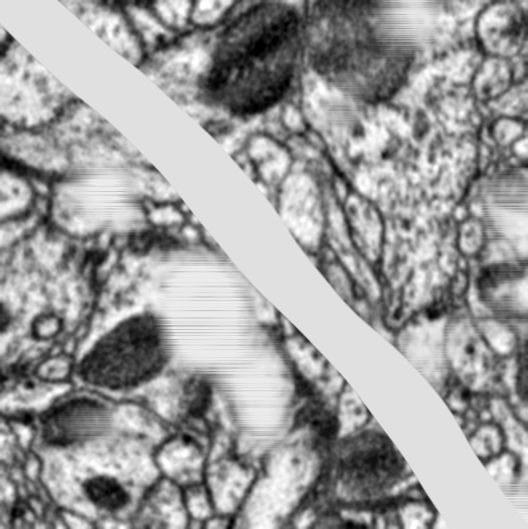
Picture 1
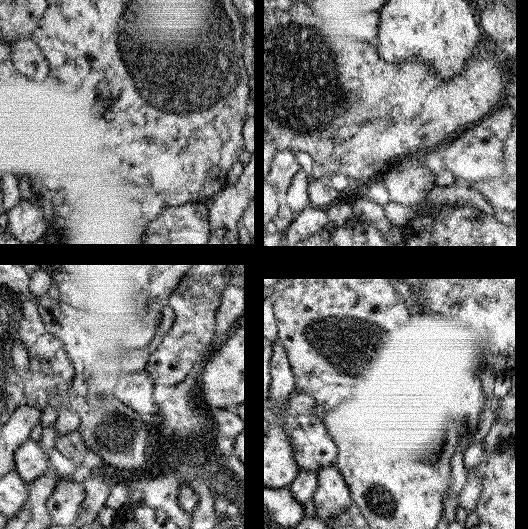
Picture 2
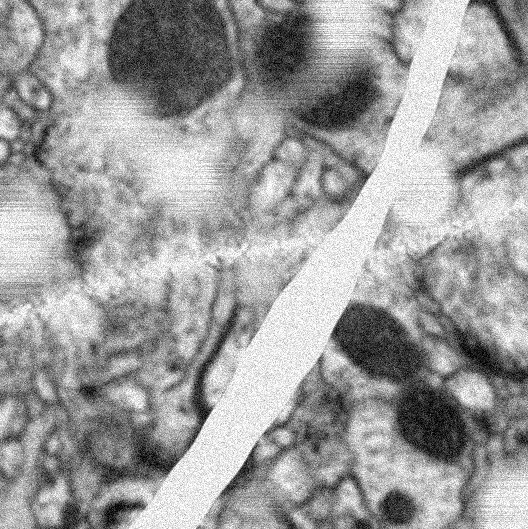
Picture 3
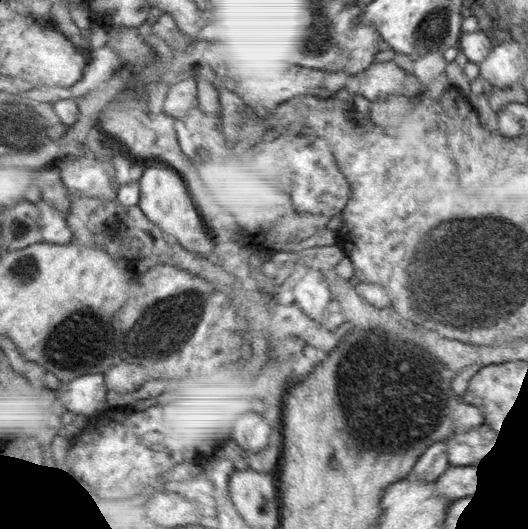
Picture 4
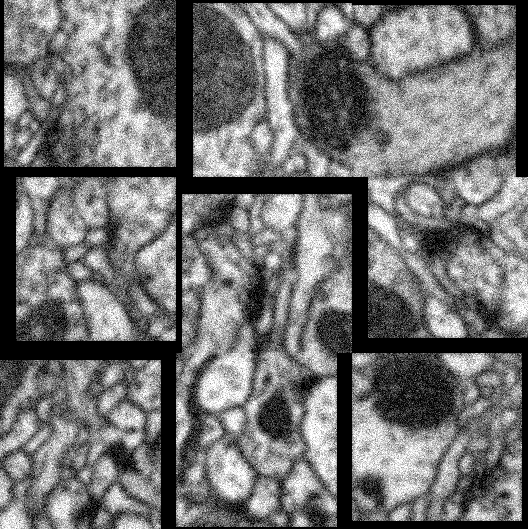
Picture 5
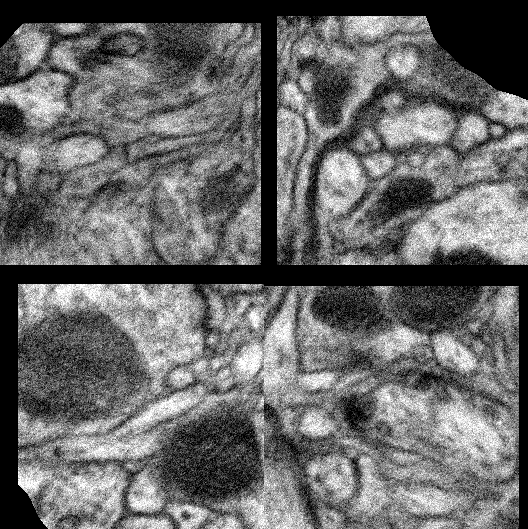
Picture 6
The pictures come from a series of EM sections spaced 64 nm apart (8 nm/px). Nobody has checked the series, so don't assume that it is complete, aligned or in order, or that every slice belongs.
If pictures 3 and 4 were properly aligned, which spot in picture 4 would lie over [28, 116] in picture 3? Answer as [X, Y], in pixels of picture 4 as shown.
[497, 98]

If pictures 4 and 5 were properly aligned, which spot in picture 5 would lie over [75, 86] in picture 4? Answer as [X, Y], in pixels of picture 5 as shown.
[150, 520]

